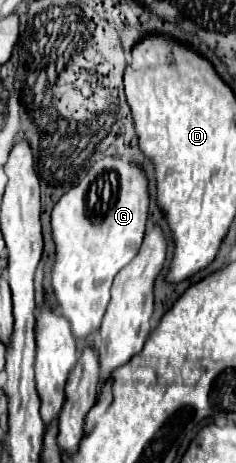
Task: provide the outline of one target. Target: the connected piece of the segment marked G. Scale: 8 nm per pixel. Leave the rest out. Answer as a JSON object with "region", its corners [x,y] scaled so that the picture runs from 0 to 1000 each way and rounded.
{"region":[[[496,335],[436,339],[403,348],[377,369],[335,387],[318,404],[301,404],[233,443],[216,460],[225,512],[242,529],[242,559],[216,590],[225,624],[250,650],[250,672],[301,693],[301,711],[318,732],[369,732],[394,715],[428,706],[428,689],[445,680],[462,654],[462,629],[487,594],[581,551],[614,482],[631,464],[631,387],[597,356],[564,348],[521,348]]]}

